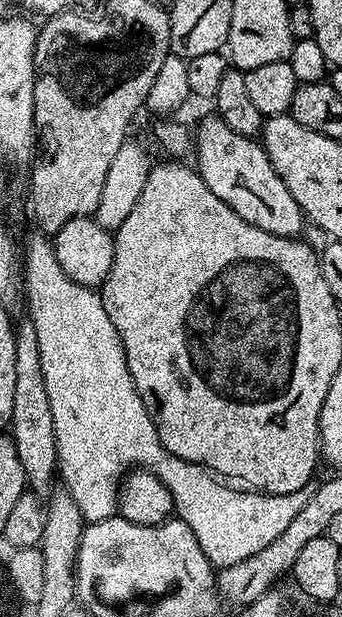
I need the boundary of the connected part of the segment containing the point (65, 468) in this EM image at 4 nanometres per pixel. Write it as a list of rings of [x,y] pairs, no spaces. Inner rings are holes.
[[[33,232],[26,240],[25,250],[23,246],[23,290],[24,293],[29,293],[27,316],[35,324],[43,380],[47,384],[47,396],[51,400],[51,417],[55,420],[59,478],[60,481],[65,481],[62,482],[64,489],[71,492],[75,504],[79,504],[79,512],[85,517],[86,523],[114,517],[109,506],[115,510],[117,508],[117,487],[126,471],[130,468],[149,470],[164,484],[167,492],[171,492],[176,517],[185,522],[191,532],[195,532],[195,540],[199,542],[199,548],[203,550],[209,563],[215,568],[224,568],[245,560],[247,556],[254,555],[271,544],[295,520],[296,513],[315,496],[320,481],[312,478],[296,492],[262,494],[253,490],[249,492],[248,498],[247,495],[239,494],[219,483],[222,481],[205,466],[187,462],[167,452],[167,448],[161,446],[157,425],[131,380],[127,356],[123,352],[123,340],[119,332],[115,332],[115,324],[111,324],[107,308],[103,308],[100,293],[71,280],[71,276],[67,276],[67,272],[59,268],[52,241],[40,232]]]

